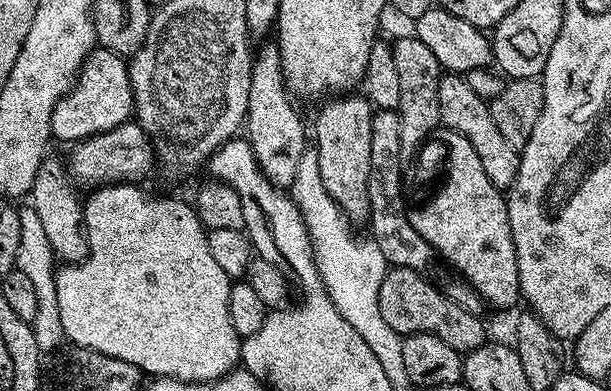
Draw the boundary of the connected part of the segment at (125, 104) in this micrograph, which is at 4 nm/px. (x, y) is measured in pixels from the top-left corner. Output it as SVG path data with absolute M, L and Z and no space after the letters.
M95 47L82 63L74 87L56 102L56 110L52 110L50 134L55 141L67 140L67 145L73 146L80 140L99 136L125 124L133 116L134 95L127 61L107 48Z

